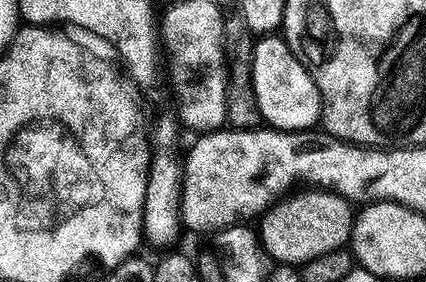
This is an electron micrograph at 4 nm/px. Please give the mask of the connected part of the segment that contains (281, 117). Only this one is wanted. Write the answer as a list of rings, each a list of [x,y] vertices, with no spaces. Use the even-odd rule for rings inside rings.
[[[264,34],[256,40],[252,51],[252,81],[260,119],[267,127],[280,132],[306,132],[321,123],[318,86],[314,86],[314,78],[298,62],[283,35]]]

